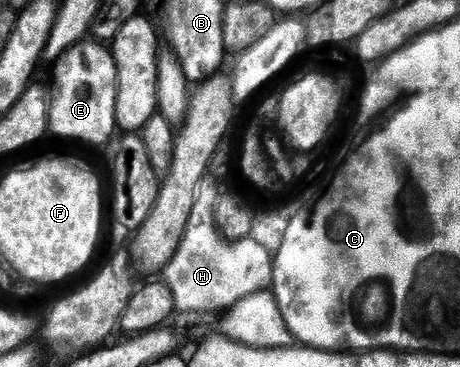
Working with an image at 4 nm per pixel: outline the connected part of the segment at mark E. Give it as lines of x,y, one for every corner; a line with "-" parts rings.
86,39
71,46
57,58
54,69
54,93
50,97
51,134
70,141
87,141
102,145
116,133
116,103
118,102
118,70
114,54
105,44

